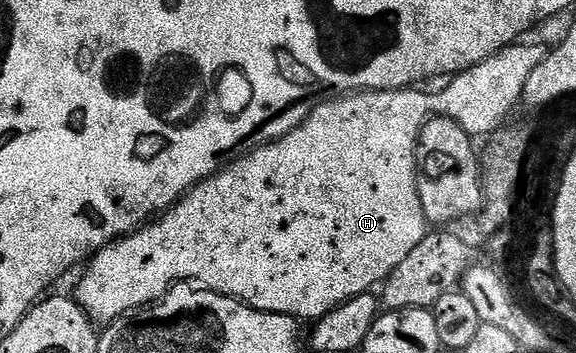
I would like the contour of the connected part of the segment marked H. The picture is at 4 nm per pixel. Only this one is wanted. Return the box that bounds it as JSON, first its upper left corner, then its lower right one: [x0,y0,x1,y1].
[75,43,550,322]

